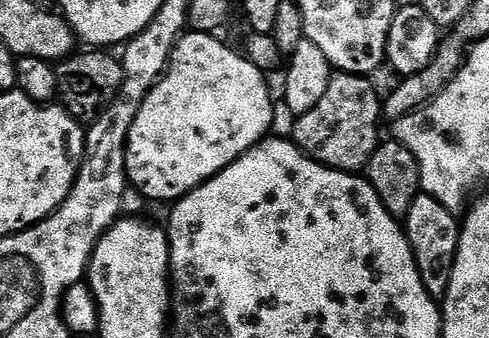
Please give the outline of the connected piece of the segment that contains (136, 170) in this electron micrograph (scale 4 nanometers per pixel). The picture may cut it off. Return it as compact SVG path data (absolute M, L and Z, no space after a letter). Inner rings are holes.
M185 31L174 46L168 68L160 81L152 87L146 102L130 126L126 170L131 187L142 193L145 201L168 200L175 202L193 192L242 154L246 154L272 131L272 92L268 89L269 77L254 66L239 51L220 41L211 32Z

